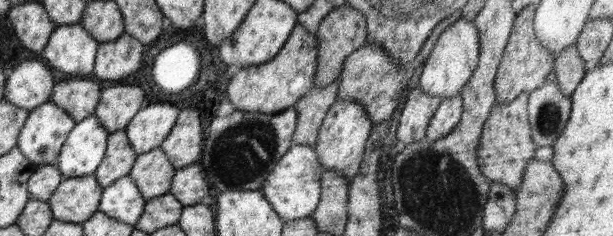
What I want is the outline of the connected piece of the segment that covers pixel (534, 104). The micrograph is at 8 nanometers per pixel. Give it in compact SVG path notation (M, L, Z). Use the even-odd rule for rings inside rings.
M544 84L529 94L528 118L534 144L554 146L561 135L571 111L571 98L560 91L558 84Z

